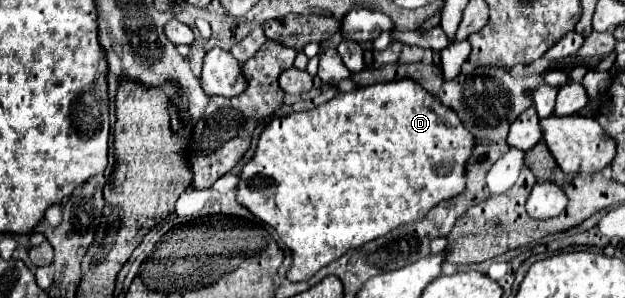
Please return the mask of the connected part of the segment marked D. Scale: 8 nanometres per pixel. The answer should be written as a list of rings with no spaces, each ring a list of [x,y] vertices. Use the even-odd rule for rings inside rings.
[[[399,78],[399,80],[391,80],[391,82],[383,82],[383,84],[371,84],[365,88],[357,88],[353,92],[341,92],[335,98],[331,98],[329,102],[325,102],[313,110],[293,112],[289,116],[271,120],[265,126],[265,130],[261,132],[255,156],[251,158],[251,162],[247,162],[243,166],[241,180],[237,186],[237,200],[245,208],[249,208],[249,212],[253,216],[261,218],[265,224],[269,224],[277,230],[277,234],[283,238],[283,242],[293,252],[293,264],[287,272],[287,278],[291,282],[303,282],[303,280],[309,280],[313,274],[317,274],[319,268],[323,268],[323,266],[331,264],[333,260],[337,260],[339,256],[343,256],[347,250],[359,248],[363,244],[391,232],[393,228],[397,228],[401,224],[423,220],[433,206],[437,206],[443,200],[459,196],[465,190],[465,172],[467,172],[465,166],[469,162],[473,146],[475,146],[475,136],[459,122],[459,116],[455,114],[455,110],[451,110],[449,106],[443,106],[439,102],[439,98],[429,94],[413,78]]]

